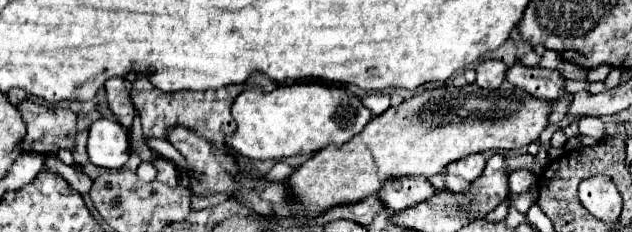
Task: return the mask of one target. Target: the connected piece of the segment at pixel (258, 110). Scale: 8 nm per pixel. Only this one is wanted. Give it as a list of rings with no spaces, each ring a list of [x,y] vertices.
[[[281,84],[273,92],[247,88],[233,102],[231,114],[237,122],[237,130],[227,136],[225,142],[237,154],[251,160],[283,160],[297,154],[319,152],[329,144],[341,146],[371,120],[371,112],[357,96],[328,84]]]

